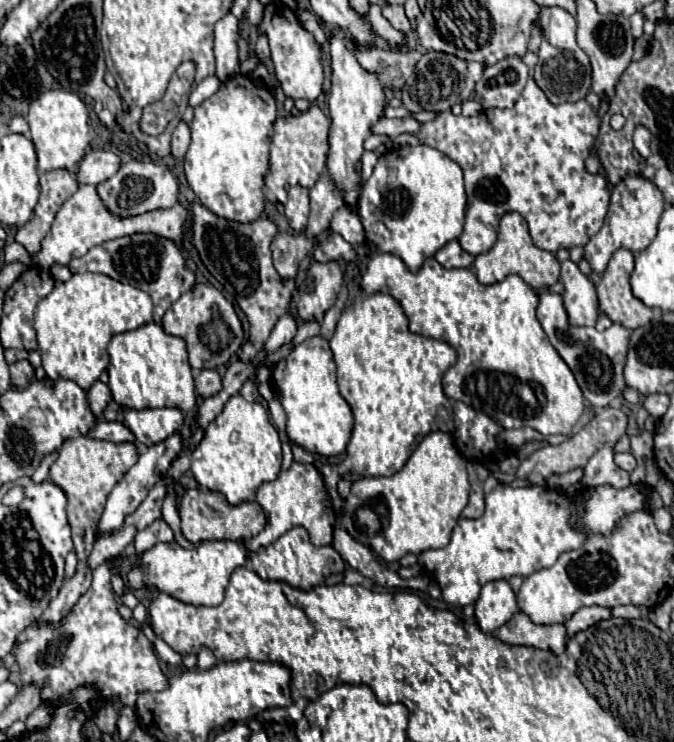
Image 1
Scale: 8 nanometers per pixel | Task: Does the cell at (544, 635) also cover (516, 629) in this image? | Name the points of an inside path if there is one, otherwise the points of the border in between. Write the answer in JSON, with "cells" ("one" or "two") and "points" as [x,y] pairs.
{"cells":"one","points":[[526,641]]}

